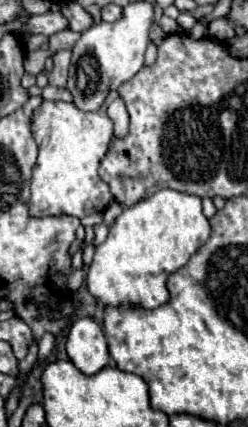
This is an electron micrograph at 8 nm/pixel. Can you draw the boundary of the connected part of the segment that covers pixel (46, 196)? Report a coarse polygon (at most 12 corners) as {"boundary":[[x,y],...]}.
{"boundary":[[44,100],[30,214],[84,218],[112,202],[98,164],[106,112]]}

